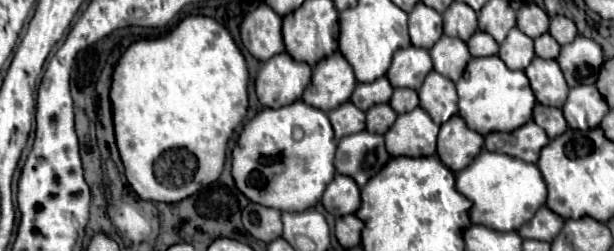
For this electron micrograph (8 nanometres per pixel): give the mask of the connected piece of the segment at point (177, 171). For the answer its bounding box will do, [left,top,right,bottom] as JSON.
[111,16,249,202]

